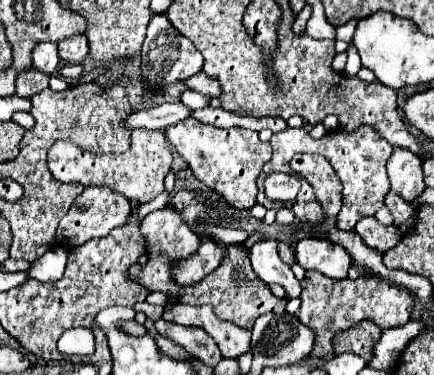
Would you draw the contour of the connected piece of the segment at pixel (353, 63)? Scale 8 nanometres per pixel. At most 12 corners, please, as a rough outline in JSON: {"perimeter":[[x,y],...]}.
{"perimeter":[[349,43],[345,73],[351,77],[359,73],[361,61],[355,53],[353,43]]}

